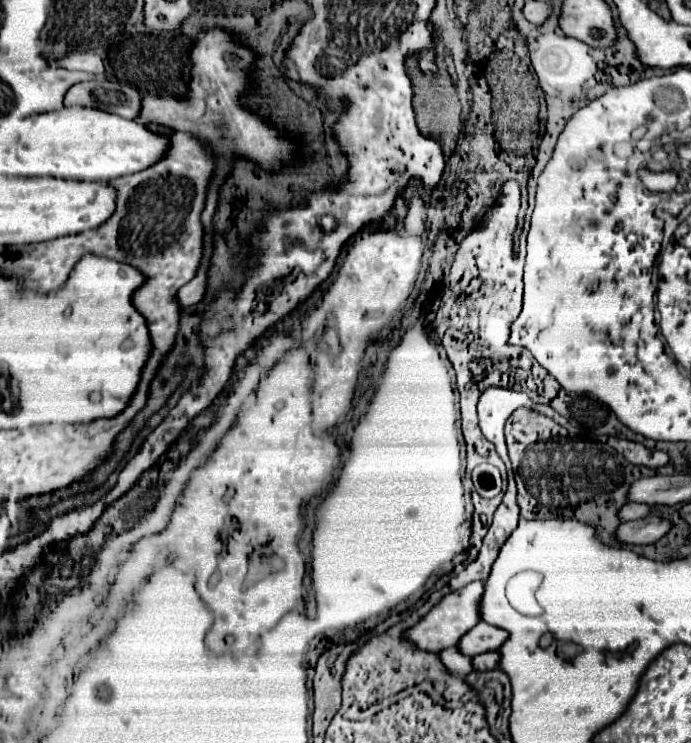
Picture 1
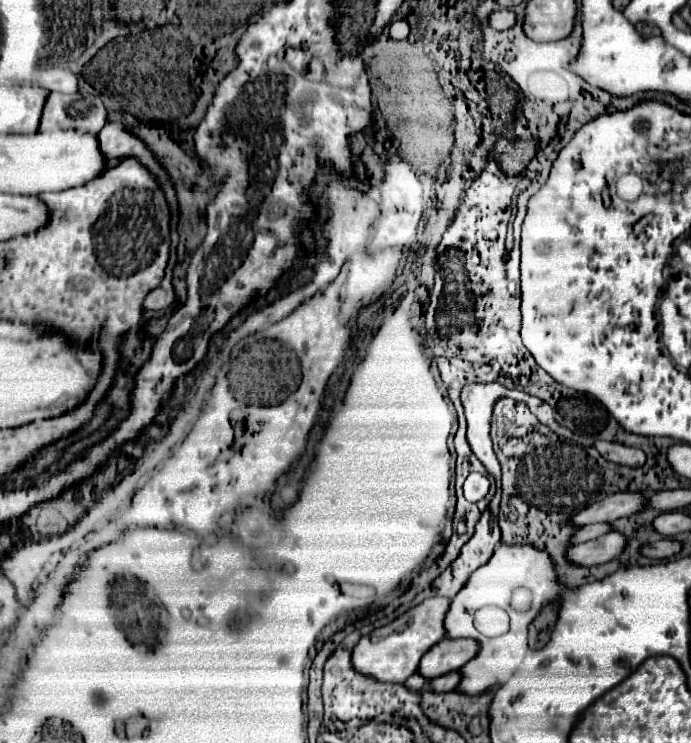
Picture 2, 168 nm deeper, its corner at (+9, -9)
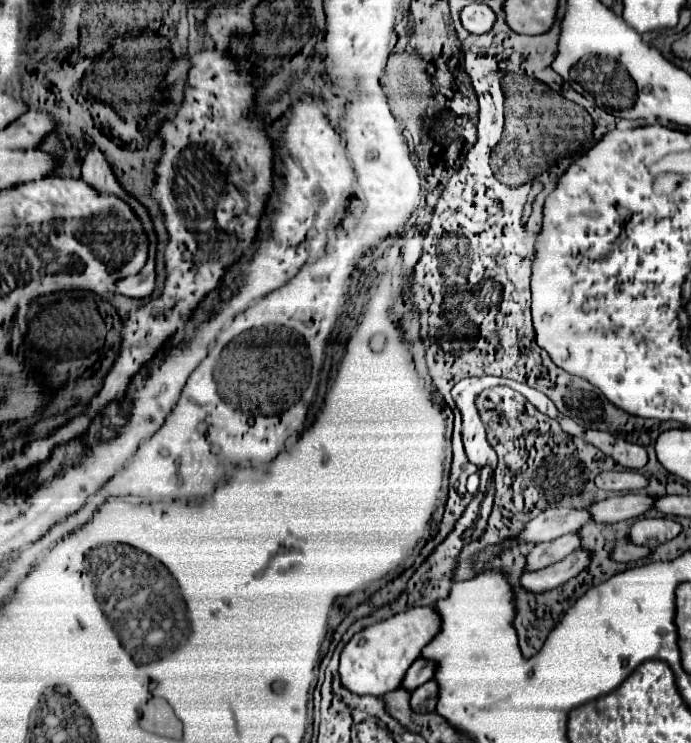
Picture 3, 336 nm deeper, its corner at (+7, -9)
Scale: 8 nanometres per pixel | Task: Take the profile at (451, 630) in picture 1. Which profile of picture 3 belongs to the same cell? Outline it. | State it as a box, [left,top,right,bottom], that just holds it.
[339,607,439,697]

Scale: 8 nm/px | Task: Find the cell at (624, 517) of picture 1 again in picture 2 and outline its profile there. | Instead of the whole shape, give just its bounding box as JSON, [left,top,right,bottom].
[573,523,611,543]

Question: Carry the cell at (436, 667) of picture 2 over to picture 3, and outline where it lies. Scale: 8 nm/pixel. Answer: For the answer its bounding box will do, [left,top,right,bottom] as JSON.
[401,659,435,691]

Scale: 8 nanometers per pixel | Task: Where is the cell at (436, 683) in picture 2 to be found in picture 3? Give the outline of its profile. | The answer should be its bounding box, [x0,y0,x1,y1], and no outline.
[411,679,439,713]

